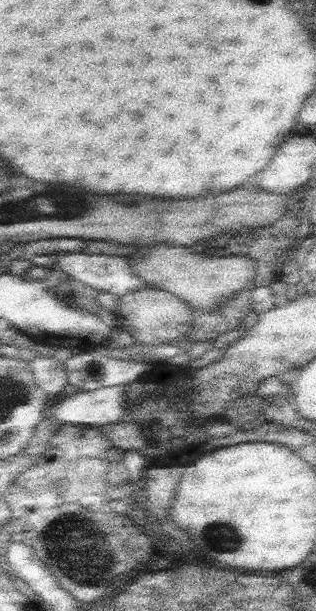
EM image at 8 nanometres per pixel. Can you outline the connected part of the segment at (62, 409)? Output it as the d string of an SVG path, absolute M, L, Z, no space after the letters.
M128 385L101 387L95 391L81 391L59 401L49 414L59 425L95 426L118 425L128 419L125 392Z

